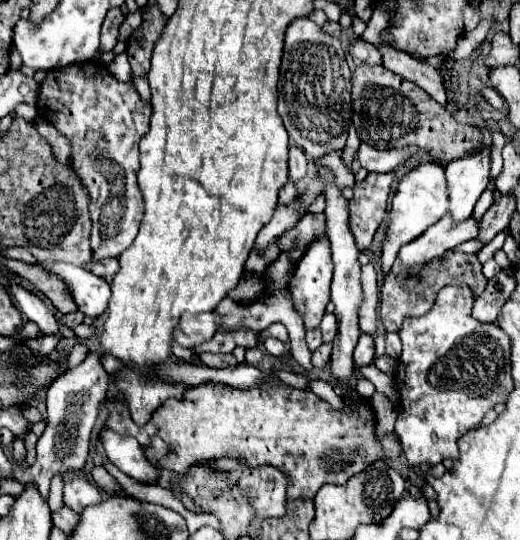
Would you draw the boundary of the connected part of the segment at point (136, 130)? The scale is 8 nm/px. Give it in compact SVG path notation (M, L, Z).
M98 60L50 70L42 82L38 116L52 122L60 134L72 140L70 162L74 164L80 180L86 180L86 188L90 188L90 218L94 222L90 240L94 244L94 260L116 258L134 242L134 236L138 234L138 224L142 220L142 194L136 184L136 172L140 168L138 142L150 128L150 114L152 108L140 100L134 84L118 82Z

